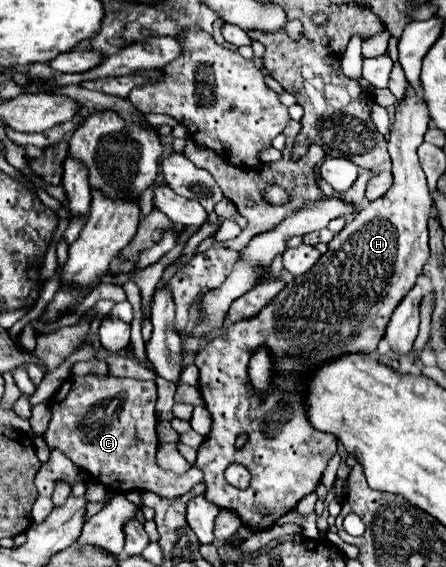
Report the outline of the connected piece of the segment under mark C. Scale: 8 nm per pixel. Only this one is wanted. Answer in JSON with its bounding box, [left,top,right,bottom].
[43,375,203,499]

